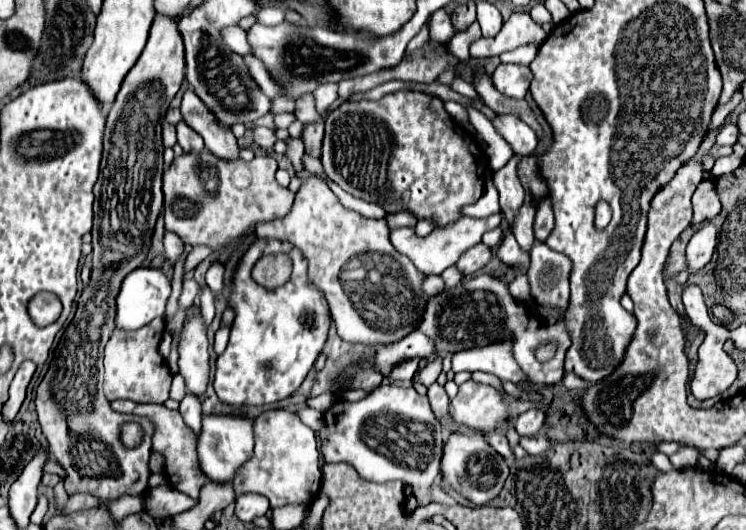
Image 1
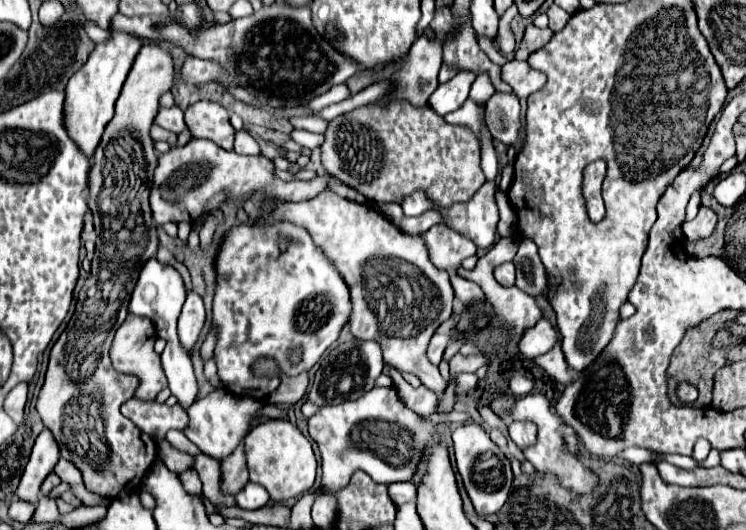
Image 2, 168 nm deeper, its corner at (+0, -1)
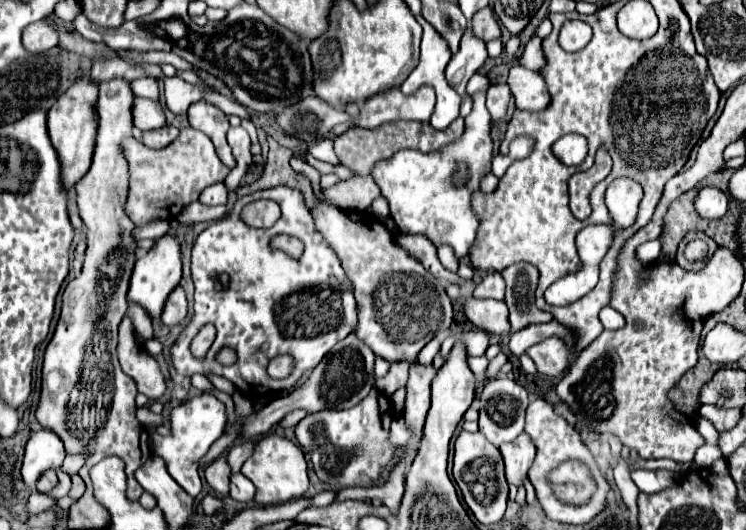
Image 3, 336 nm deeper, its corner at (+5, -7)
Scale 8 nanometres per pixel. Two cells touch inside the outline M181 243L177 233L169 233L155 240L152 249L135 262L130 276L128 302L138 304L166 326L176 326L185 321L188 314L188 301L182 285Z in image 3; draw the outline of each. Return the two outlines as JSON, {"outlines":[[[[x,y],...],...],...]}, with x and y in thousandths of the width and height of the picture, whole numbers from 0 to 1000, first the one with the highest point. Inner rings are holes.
{"outlines":[[[[227,440],[208,453],[204,470],[181,494],[177,521],[174,521],[172,570],[185,574],[201,592],[201,600],[214,602],[223,562],[237,538],[244,536],[243,458],[237,440]]],[[[240,536],[228,551],[223,562],[223,574],[217,581],[217,594],[214,604],[223,615],[236,615],[248,606],[252,592],[252,568],[249,566],[247,538]]]]}

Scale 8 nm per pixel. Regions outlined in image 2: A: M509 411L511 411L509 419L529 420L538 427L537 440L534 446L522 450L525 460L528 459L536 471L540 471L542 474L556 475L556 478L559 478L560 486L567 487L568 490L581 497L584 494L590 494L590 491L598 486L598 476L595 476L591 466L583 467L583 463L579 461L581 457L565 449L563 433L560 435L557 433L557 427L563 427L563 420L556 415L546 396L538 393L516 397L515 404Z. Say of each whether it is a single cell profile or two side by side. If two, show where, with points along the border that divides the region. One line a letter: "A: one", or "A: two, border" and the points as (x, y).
A: one

